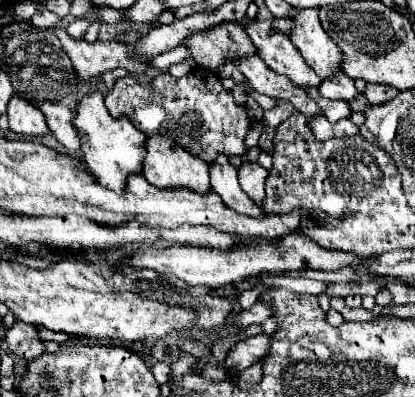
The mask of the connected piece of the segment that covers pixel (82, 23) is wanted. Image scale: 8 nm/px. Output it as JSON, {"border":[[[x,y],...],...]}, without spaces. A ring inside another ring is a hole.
{"border":[[[80,18],[80,20],[76,20],[74,24],[70,24],[66,32],[68,32],[72,38],[82,38],[82,36],[86,34],[86,30],[90,28],[90,24],[92,24],[90,20],[86,20],[86,18]]]}

